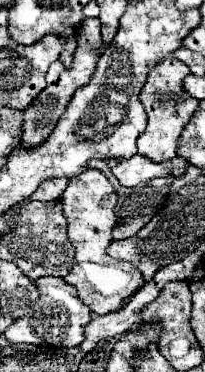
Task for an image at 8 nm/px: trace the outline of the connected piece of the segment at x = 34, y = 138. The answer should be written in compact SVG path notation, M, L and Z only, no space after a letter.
M85 19L81 23L81 27L77 29L75 37L77 37L79 45L77 45L77 51L75 51L75 57L73 57L73 67L65 69L59 61L53 63L49 67L49 73L47 73L49 85L41 91L41 95L37 95L37 99L31 103L31 107L25 109L25 127L23 127L23 141L21 141L23 147L35 147L37 143L41 143L41 139L45 139L45 135L49 131L53 131L57 119L61 117L61 111L65 111L69 99L73 97L73 91L77 87L83 87L85 83L89 83L89 79L95 71L95 65L97 65L97 59L99 59L99 49L103 45L99 19Z

